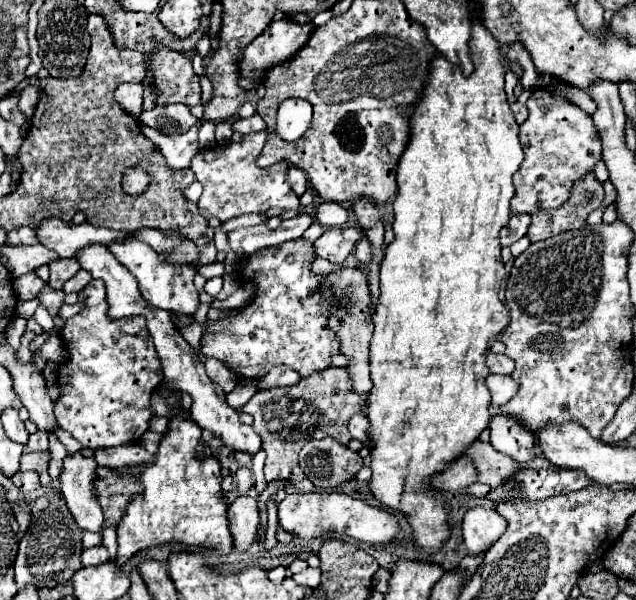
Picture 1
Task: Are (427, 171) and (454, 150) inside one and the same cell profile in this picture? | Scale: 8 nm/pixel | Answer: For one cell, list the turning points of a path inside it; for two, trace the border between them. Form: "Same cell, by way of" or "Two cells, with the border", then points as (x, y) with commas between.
Same cell, by way of (443, 164)

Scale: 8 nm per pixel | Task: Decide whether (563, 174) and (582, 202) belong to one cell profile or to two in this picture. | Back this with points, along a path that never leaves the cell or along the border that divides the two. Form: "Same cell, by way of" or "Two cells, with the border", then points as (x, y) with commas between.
Two cells, with the border (531, 216), (541, 210), (557, 209), (564, 205), (571, 197), (573, 186), (583, 180), (585, 176), (594, 172)

